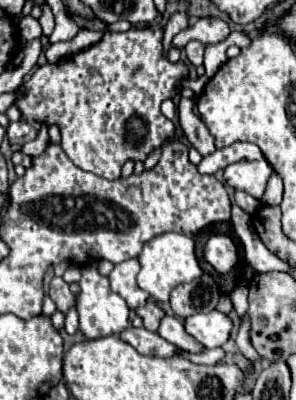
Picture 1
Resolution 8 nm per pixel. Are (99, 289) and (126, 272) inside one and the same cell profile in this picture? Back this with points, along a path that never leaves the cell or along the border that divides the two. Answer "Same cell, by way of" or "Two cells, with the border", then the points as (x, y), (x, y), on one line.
Two cells, with the border (108, 277), (111, 289), (125, 300), (127, 307), (132, 312)

